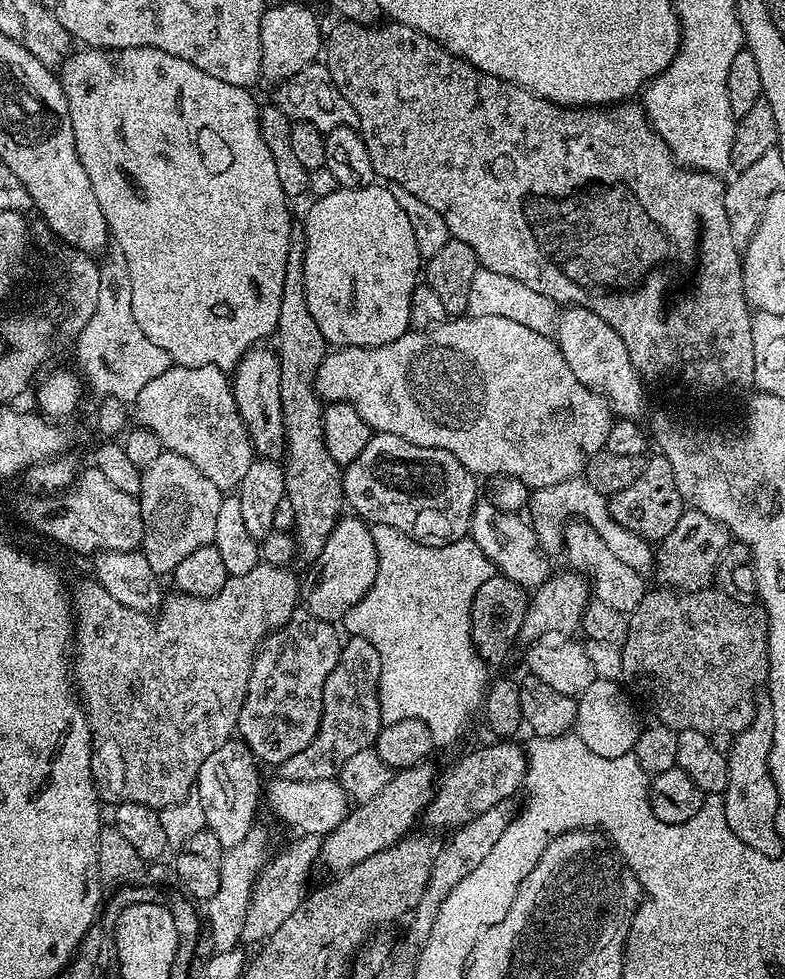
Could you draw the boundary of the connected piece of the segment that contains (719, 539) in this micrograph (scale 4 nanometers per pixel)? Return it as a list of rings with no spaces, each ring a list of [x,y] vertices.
[[[689,507],[678,518],[674,530],[659,541],[655,549],[656,570],[655,579],[669,590],[681,592],[700,592],[709,587],[717,575],[717,568],[730,545],[730,533],[722,527],[710,514],[702,514],[694,507]]]

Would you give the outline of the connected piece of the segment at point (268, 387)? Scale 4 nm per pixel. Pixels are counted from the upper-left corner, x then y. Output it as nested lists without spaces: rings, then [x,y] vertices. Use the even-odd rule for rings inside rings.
[[[253,346],[241,360],[236,363],[231,377],[232,393],[236,395],[236,405],[240,416],[248,428],[248,436],[257,457],[280,458],[284,454],[284,415],[280,401],[280,357],[268,346]]]

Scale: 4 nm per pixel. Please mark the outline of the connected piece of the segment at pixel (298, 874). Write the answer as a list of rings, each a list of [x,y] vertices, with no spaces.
[[[299,835],[295,837],[282,853],[275,853],[263,867],[252,888],[250,905],[244,916],[244,926],[240,937],[243,945],[253,946],[263,943],[286,922],[304,901],[308,890],[306,882],[312,866],[319,859],[323,839],[318,835]]]

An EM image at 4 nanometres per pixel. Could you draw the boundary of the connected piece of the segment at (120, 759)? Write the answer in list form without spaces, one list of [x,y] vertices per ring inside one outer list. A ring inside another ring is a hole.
[[[257,570],[250,574],[233,576],[228,579],[226,586],[213,596],[186,596],[183,594],[172,594],[172,597],[161,603],[154,619],[147,612],[135,612],[115,598],[106,594],[104,587],[94,578],[84,580],[76,588],[76,596],[71,597],[74,609],[74,684],[78,689],[79,699],[84,706],[84,712],[88,716],[88,725],[92,731],[92,781],[96,783],[96,791],[101,801],[109,800],[112,806],[125,804],[126,802],[138,802],[142,806],[150,806],[157,810],[169,808],[186,797],[193,795],[196,779],[202,770],[202,762],[218,750],[228,740],[233,739],[237,731],[236,723],[240,717],[240,711],[246,698],[246,690],[250,682],[250,670],[252,669],[252,658],[264,637],[269,632],[278,629],[287,622],[297,611],[298,601],[301,599],[301,585],[298,576],[288,572],[292,570]]]

